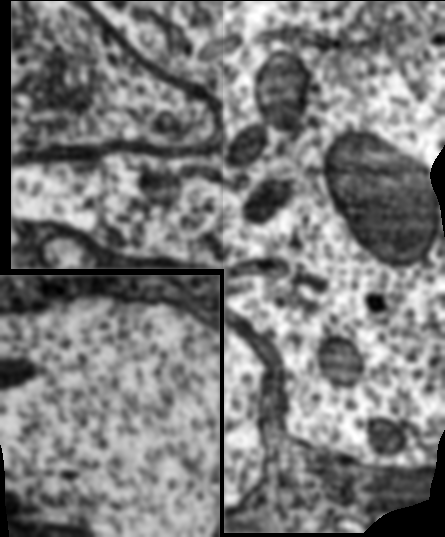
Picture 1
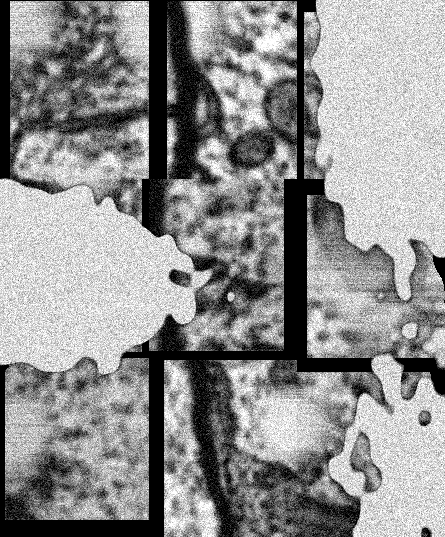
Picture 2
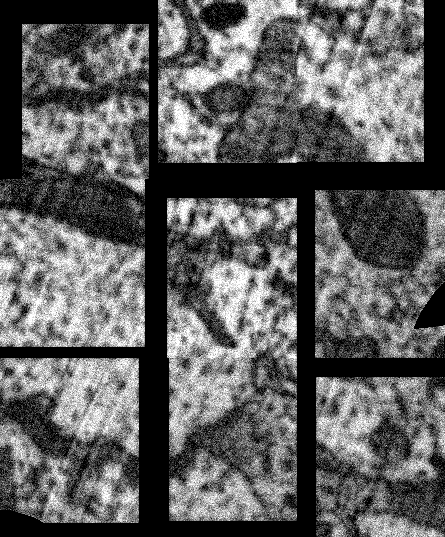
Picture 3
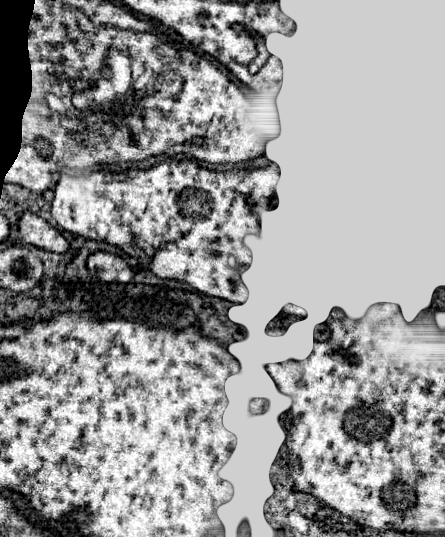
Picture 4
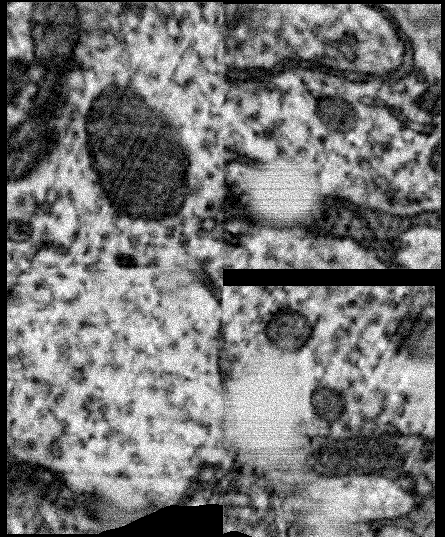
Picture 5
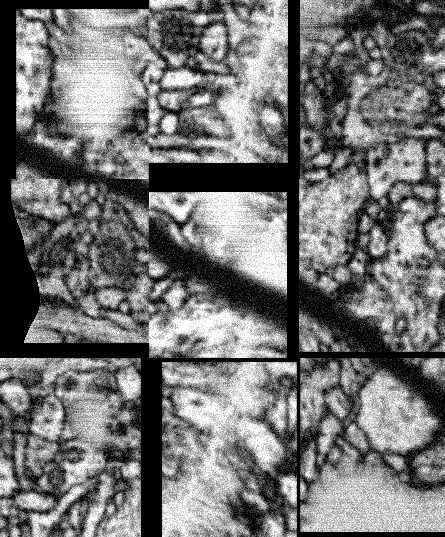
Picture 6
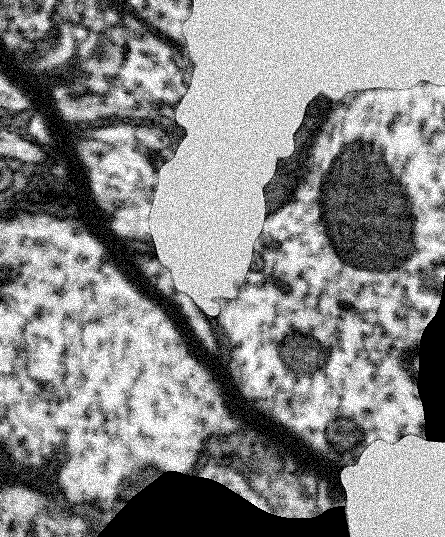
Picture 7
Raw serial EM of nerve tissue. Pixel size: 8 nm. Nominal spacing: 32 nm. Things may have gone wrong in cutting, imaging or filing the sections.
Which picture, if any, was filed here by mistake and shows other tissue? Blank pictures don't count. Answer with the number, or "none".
6

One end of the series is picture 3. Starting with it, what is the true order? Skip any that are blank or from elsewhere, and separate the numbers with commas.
3, 4, 7, 5, 1, 2

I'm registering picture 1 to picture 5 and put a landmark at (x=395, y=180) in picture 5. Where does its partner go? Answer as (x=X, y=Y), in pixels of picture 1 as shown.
(x=220, y=237)

